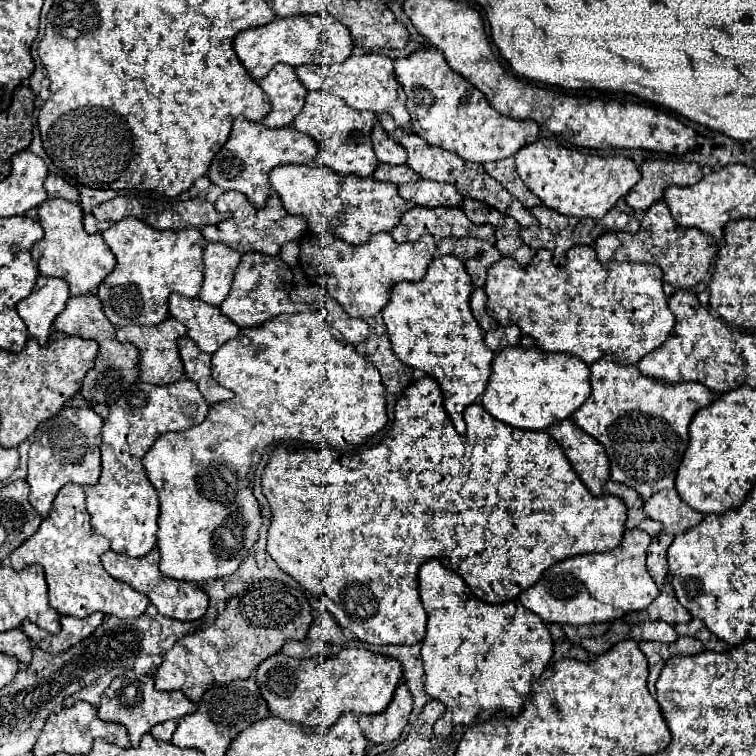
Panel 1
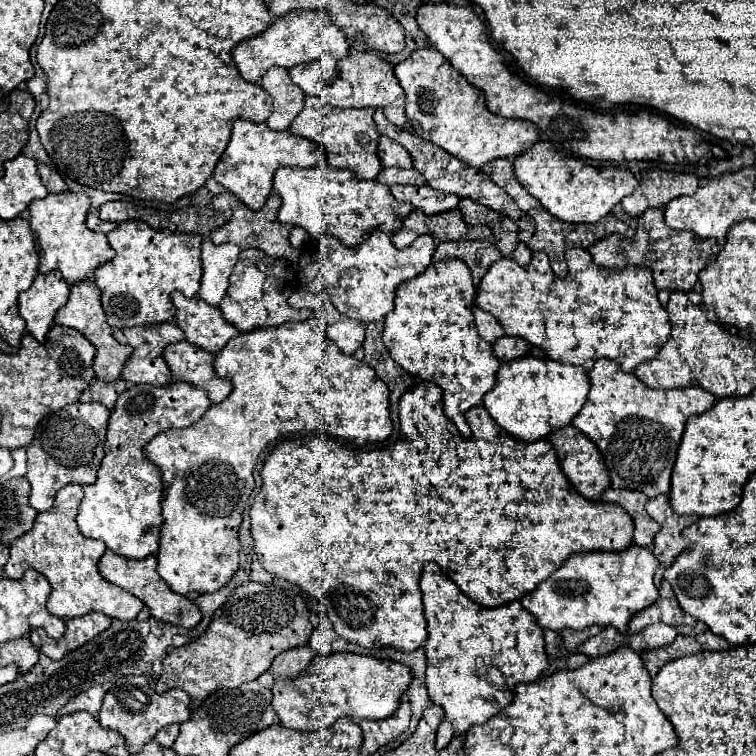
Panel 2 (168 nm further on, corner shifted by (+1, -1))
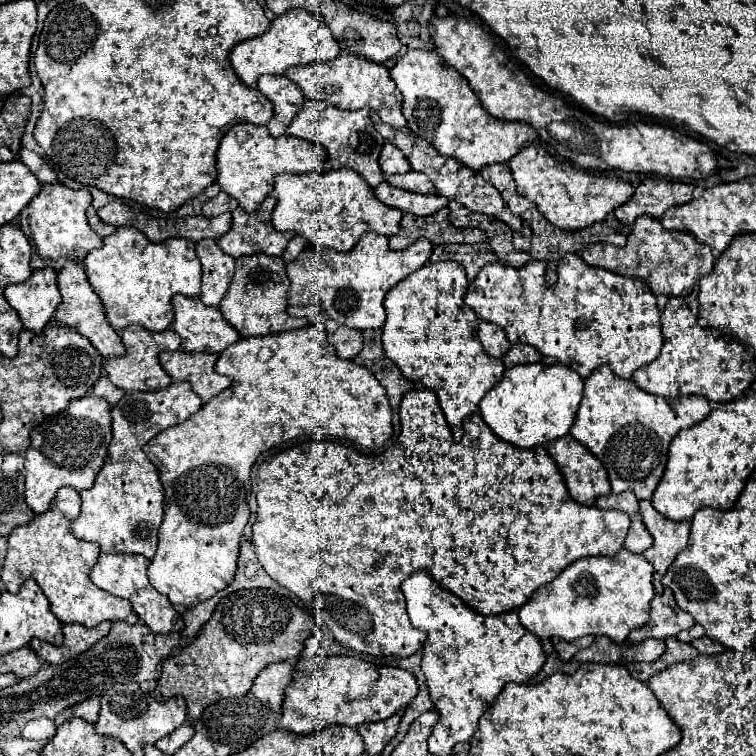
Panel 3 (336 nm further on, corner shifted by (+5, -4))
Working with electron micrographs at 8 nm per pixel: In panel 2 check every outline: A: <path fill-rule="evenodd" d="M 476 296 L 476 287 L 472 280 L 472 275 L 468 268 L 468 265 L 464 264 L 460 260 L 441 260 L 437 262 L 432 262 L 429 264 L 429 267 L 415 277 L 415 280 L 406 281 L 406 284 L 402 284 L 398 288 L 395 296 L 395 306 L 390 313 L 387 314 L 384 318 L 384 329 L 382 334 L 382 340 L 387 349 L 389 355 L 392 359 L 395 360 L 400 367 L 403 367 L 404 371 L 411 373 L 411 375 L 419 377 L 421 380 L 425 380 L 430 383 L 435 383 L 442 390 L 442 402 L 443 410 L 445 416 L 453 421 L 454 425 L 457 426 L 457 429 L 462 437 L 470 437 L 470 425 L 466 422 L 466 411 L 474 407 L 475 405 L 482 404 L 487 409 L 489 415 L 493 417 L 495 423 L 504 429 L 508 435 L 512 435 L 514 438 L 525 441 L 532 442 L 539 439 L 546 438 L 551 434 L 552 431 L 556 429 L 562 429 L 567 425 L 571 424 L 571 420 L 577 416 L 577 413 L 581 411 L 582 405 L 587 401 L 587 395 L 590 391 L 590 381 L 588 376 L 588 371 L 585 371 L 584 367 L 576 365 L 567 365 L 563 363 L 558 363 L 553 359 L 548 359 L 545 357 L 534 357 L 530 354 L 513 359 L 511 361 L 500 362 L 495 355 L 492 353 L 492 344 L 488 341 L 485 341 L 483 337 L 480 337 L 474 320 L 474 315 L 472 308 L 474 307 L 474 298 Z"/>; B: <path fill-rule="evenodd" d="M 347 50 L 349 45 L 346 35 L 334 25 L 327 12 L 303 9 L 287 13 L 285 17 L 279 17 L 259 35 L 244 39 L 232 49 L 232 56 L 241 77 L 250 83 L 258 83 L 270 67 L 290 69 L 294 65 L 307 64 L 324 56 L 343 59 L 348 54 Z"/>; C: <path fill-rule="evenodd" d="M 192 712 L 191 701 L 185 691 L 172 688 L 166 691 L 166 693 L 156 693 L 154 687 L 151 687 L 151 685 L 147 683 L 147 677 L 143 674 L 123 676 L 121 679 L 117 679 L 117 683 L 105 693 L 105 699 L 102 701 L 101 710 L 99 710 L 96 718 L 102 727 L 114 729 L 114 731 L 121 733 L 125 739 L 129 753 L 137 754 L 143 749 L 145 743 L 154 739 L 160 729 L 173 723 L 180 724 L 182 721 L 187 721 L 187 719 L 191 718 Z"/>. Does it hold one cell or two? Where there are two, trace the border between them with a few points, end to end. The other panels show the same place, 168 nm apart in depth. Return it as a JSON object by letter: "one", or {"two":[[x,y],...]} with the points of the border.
{"A":{"two":[[501,362],[496,370],[494,384],[482,397],[482,403]]},"B":"one","C":"one"}

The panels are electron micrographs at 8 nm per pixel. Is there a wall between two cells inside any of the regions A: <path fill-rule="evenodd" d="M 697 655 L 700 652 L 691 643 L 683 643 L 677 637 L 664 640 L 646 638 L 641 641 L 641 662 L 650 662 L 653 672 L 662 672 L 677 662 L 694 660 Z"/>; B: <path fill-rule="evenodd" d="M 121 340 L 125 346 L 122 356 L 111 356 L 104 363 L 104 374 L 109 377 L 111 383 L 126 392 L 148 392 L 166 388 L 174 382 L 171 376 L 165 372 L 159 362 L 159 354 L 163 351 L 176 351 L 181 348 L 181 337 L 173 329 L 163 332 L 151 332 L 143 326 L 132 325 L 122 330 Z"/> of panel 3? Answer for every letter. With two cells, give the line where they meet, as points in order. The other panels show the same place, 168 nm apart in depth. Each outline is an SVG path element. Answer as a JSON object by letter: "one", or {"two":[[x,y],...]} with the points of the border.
{"A":{"two":[[664,640],[664,650],[657,659],[650,662]]},"B":"one"}

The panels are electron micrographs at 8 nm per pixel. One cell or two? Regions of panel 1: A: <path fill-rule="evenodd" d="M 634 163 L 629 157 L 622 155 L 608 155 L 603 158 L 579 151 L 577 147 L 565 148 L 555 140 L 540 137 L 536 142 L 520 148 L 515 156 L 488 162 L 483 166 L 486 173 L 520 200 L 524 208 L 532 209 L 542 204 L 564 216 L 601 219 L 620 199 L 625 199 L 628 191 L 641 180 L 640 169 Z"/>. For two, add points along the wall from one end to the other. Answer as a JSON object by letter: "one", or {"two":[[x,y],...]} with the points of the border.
{"A":{"two":[[513,157],[515,170],[519,178],[542,203]]}}

